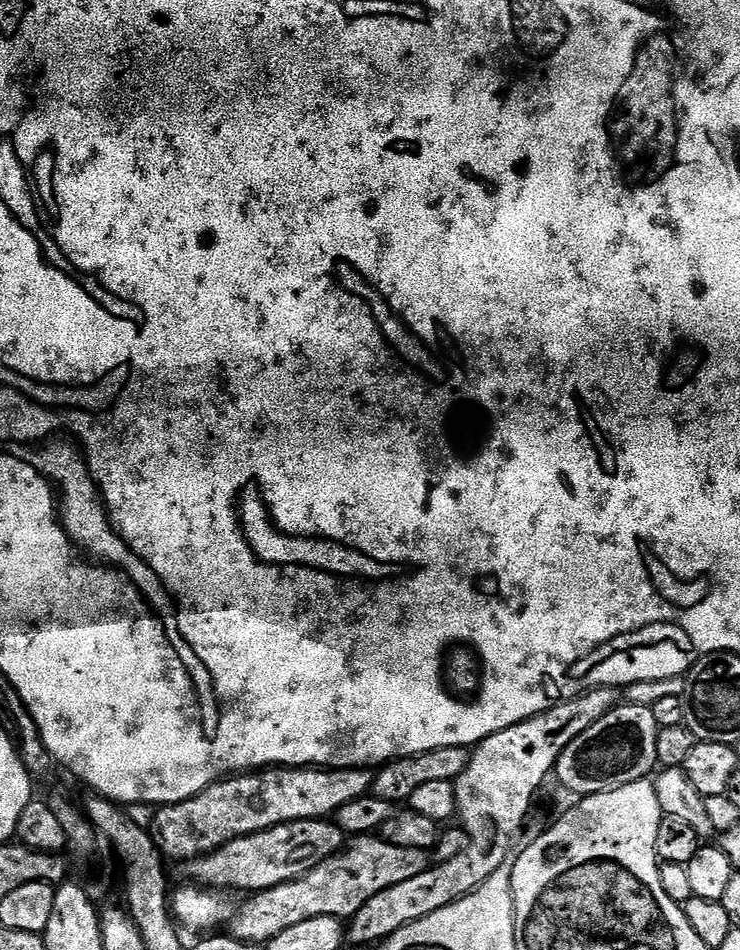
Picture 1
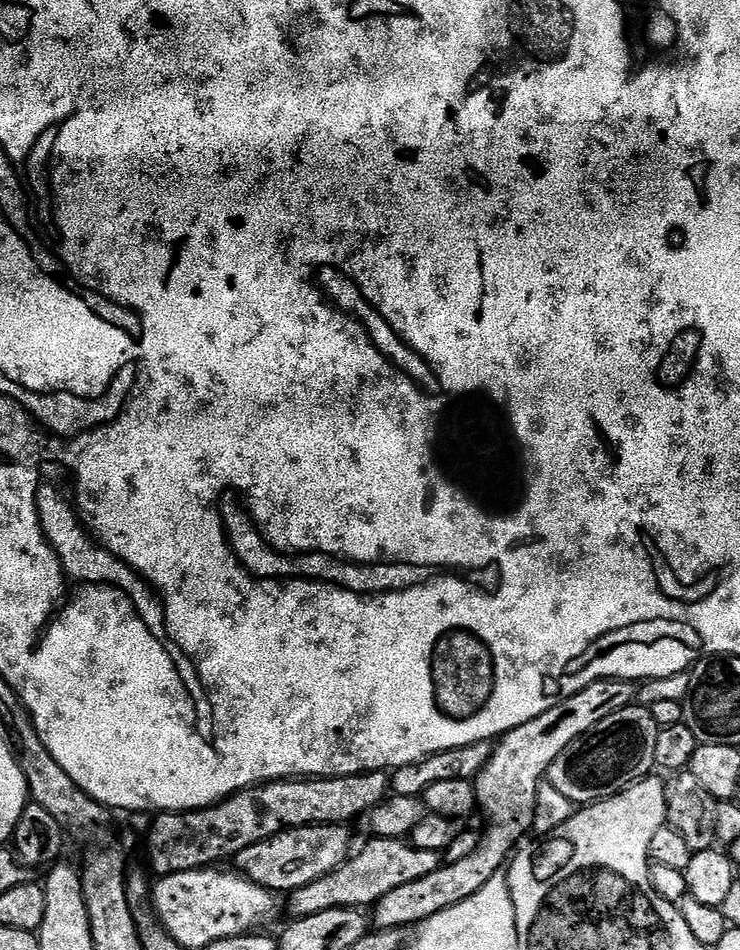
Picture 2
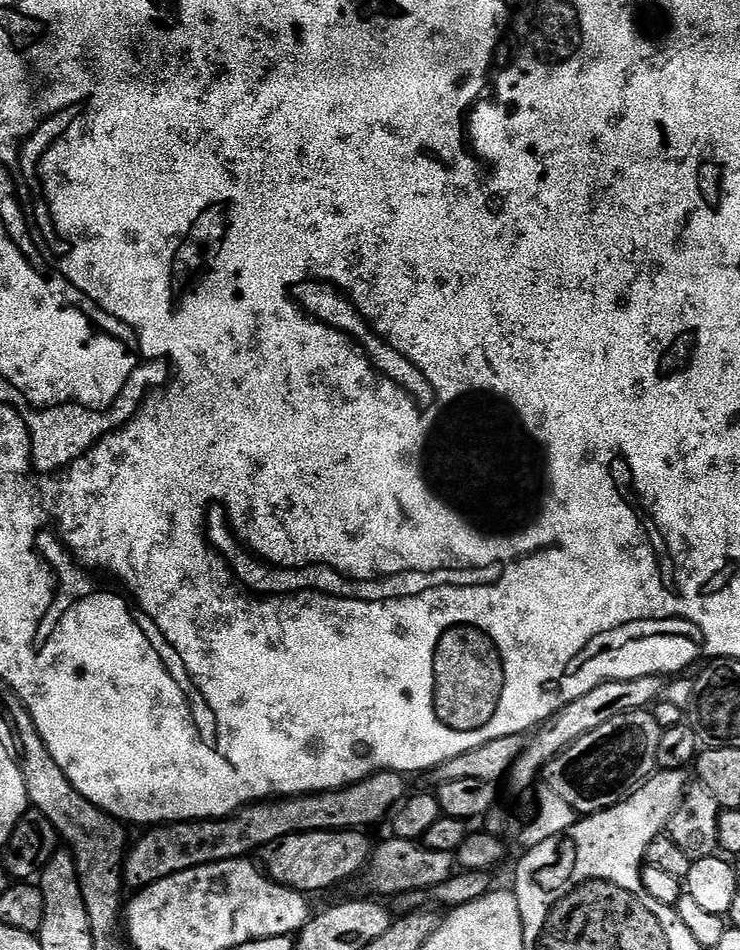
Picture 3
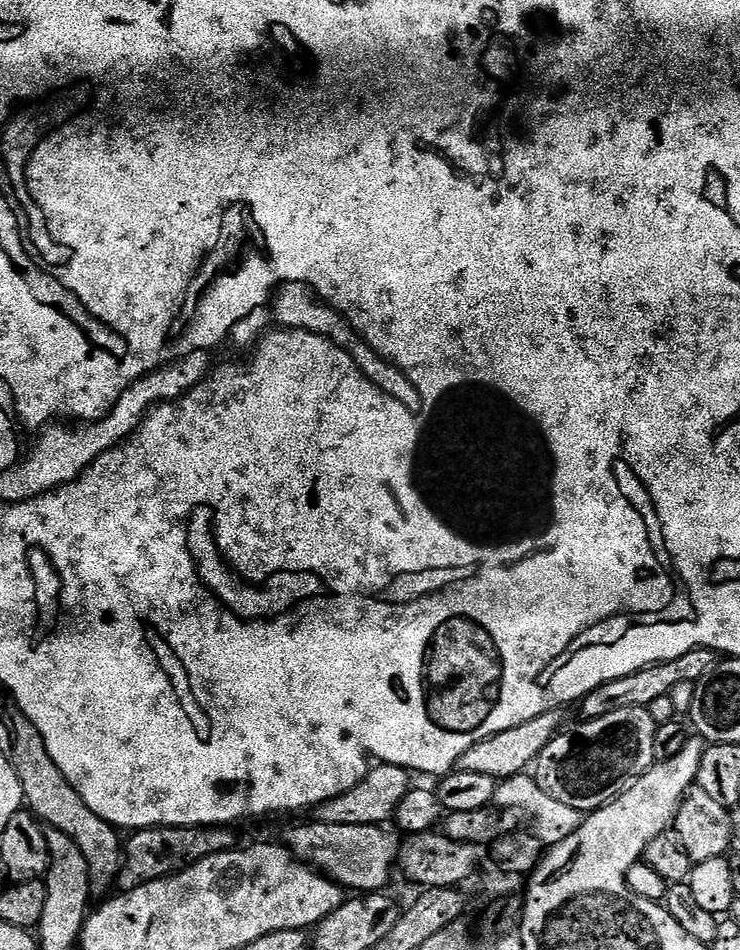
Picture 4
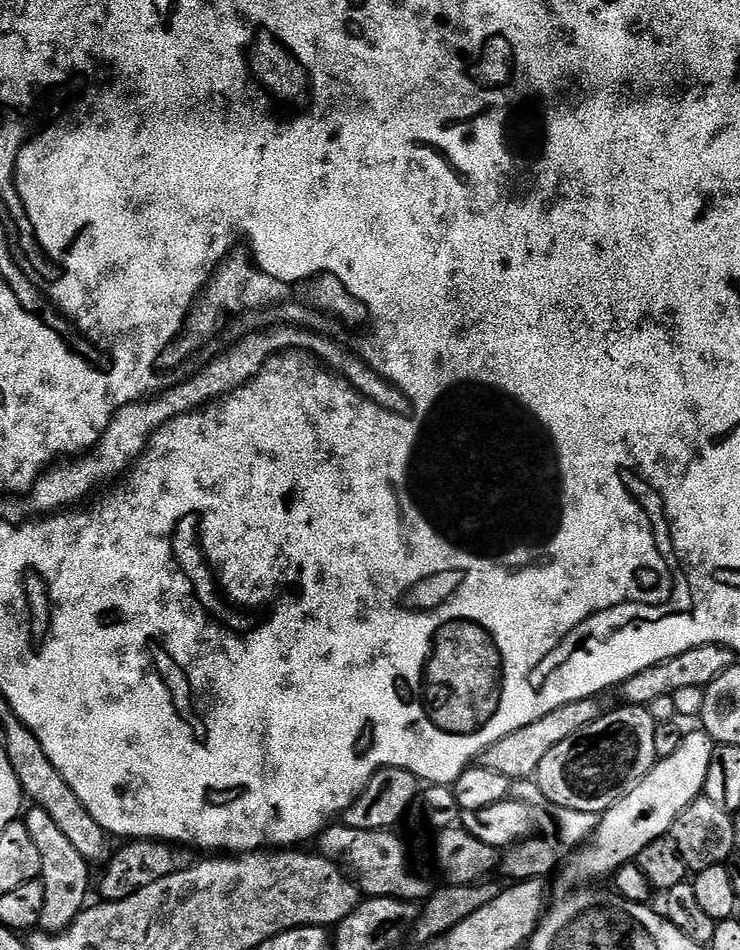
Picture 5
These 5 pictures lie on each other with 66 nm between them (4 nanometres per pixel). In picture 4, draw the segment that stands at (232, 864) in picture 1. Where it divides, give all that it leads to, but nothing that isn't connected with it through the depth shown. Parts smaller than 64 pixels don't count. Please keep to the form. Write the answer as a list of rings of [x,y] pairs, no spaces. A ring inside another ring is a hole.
[[[319,822],[300,824],[288,832],[286,847],[301,864],[311,866],[335,884],[356,894],[380,894],[394,876],[398,844],[379,824],[370,826],[330,826]]]

